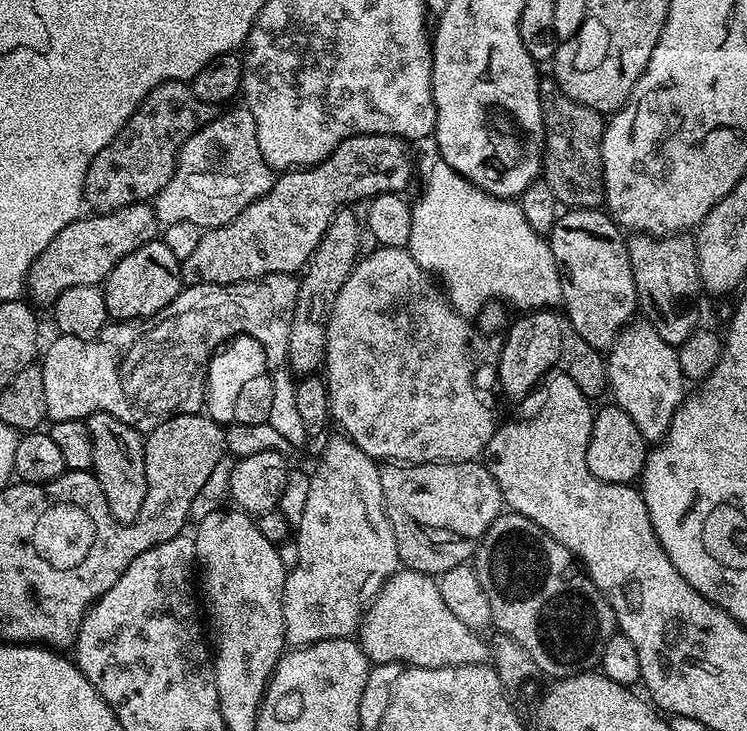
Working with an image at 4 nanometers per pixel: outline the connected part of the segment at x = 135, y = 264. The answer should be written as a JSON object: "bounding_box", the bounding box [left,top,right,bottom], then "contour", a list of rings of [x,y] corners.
{"bounding_box":[102,238,182,322],"contour":[[[160,238],[146,242],[138,246],[138,250],[123,256],[102,285],[109,317],[116,322],[145,320],[174,302],[176,295],[182,291],[181,263],[181,260],[174,258],[170,246],[166,246]]]}

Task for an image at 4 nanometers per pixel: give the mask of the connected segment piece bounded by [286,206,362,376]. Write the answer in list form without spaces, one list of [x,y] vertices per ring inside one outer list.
[[[348,206],[337,209],[315,254],[299,277],[298,295],[291,314],[286,361],[287,367],[298,376],[313,375],[323,367],[325,347],[328,345],[327,315],[337,298],[338,290],[345,285],[346,278],[352,273],[360,256],[358,244],[362,222],[350,209]]]

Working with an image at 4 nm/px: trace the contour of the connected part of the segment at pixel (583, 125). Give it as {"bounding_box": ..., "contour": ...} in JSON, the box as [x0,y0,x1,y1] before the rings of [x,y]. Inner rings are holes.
{"bounding_box":[540,78,605,209],"contour":[[[552,78],[541,79],[540,105],[544,119],[542,179],[554,190],[557,205],[565,209],[600,208],[605,203],[602,162],[605,117],[574,102]]]}

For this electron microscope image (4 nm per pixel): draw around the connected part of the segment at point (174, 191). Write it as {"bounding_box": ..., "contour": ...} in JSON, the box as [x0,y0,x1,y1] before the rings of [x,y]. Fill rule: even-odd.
{"bounding_box":[154,106,274,230],"contour":[[[247,106],[239,107],[229,107],[224,110],[229,112],[217,120],[209,119],[180,147],[170,182],[154,198],[156,219],[161,225],[194,222],[201,230],[217,228],[238,218],[246,206],[261,200],[272,188],[274,170],[262,158],[254,114]]]}

